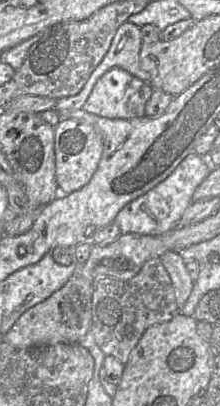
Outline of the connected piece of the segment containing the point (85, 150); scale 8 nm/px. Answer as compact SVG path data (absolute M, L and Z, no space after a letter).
M59 119L54 128L56 183L68 195L81 189L92 178L102 155L103 142L101 135L92 125L76 119Z

